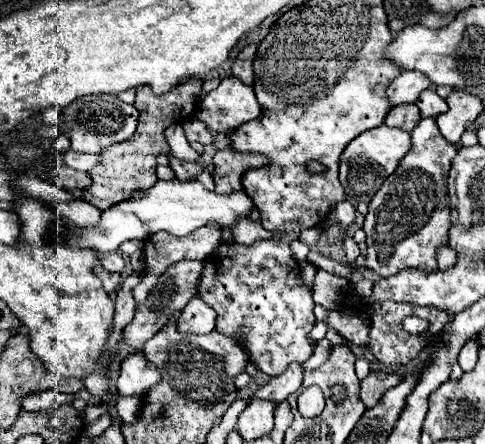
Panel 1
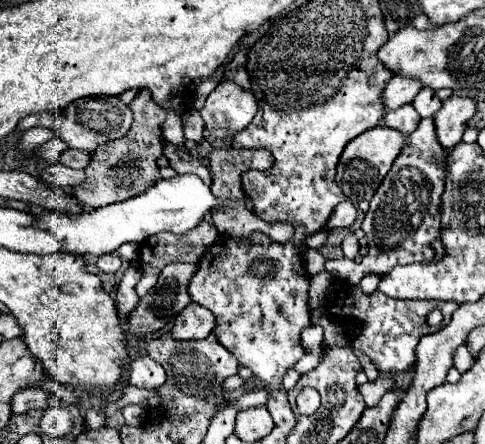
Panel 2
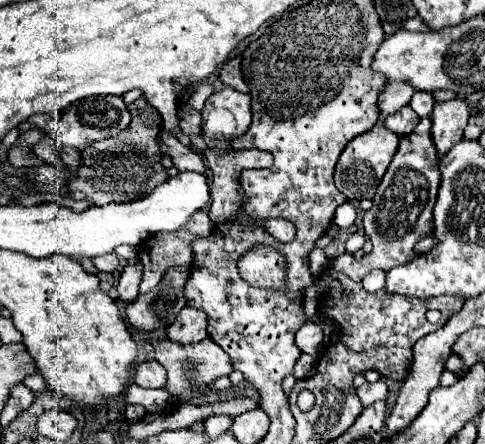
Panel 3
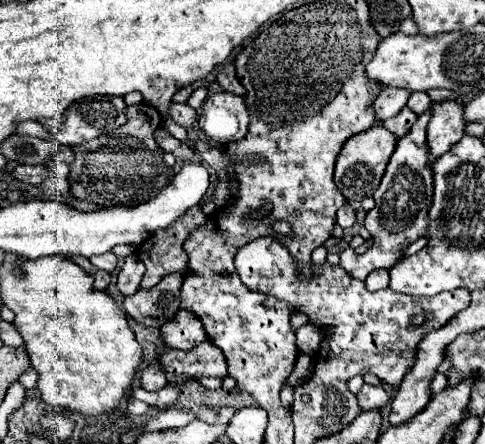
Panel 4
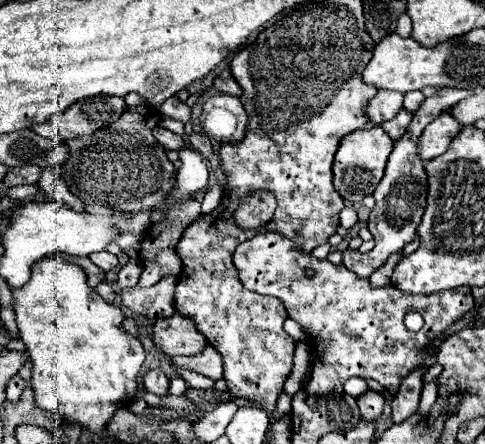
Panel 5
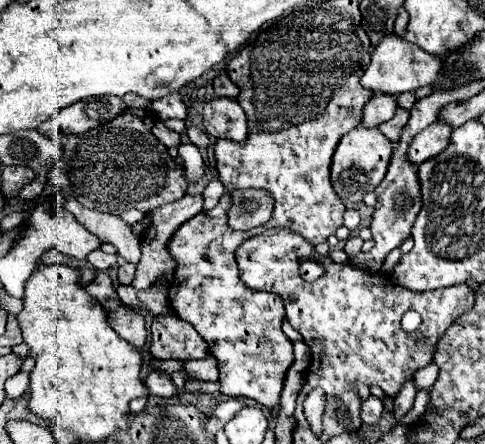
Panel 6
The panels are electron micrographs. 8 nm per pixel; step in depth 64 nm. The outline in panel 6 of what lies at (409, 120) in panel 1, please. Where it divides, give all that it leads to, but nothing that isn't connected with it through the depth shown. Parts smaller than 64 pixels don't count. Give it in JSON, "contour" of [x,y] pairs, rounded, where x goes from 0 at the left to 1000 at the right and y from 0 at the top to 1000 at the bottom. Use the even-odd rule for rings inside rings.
{"contour":[[[821,243],[821,248],[816,248],[816,257],[812,257],[812,266],[808,266],[808,270],[800,270],[800,275],[792,275],[792,279],[784,279],[779,288],[788,293],[788,302],[792,302],[796,311],[804,311],[808,320],[821,320],[825,297],[829,297],[829,288],[833,288],[833,284],[837,284],[837,275],[841,275],[841,261],[845,261],[845,252],[841,252],[841,248]]]}

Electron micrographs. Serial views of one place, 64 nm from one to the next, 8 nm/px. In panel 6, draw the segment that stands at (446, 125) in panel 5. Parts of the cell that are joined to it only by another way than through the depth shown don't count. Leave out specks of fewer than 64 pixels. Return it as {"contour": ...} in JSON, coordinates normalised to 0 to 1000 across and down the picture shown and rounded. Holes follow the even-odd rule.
{"contour":[[[915,270],[891,275],[882,288],[874,288],[866,302],[854,306],[841,356],[854,369],[870,369],[874,360],[887,360],[891,351],[903,351],[924,329],[924,306],[932,302],[932,284],[915,279]]]}

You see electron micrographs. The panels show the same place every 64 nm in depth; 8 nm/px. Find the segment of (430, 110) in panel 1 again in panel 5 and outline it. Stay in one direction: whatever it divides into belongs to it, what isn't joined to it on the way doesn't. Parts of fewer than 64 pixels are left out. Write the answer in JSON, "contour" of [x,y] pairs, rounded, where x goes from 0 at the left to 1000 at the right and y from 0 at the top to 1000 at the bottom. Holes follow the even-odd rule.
{"contour":[[[837,207],[837,216],[833,216],[833,243],[845,252],[858,252],[870,230],[874,230],[870,207]]]}

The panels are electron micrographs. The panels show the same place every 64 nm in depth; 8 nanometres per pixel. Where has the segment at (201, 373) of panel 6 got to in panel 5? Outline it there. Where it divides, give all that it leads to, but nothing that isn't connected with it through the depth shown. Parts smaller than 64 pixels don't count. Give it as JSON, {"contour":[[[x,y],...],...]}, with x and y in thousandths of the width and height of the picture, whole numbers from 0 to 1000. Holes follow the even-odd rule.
{"contour":[[[433,775],[421,784],[421,793],[404,802],[351,802],[351,815],[363,829],[384,829],[396,838],[425,838],[425,847],[441,856],[458,851],[458,838],[462,838],[458,802]]]}

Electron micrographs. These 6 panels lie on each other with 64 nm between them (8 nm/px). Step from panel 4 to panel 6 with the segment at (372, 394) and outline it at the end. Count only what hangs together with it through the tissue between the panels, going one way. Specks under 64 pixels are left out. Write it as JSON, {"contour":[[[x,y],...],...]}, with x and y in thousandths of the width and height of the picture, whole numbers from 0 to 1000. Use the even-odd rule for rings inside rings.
{"contour":[[[775,892],[755,896],[746,905],[746,950],[751,955],[775,955],[788,937],[788,923],[792,923],[792,914],[788,914],[784,896],[775,896]]]}

